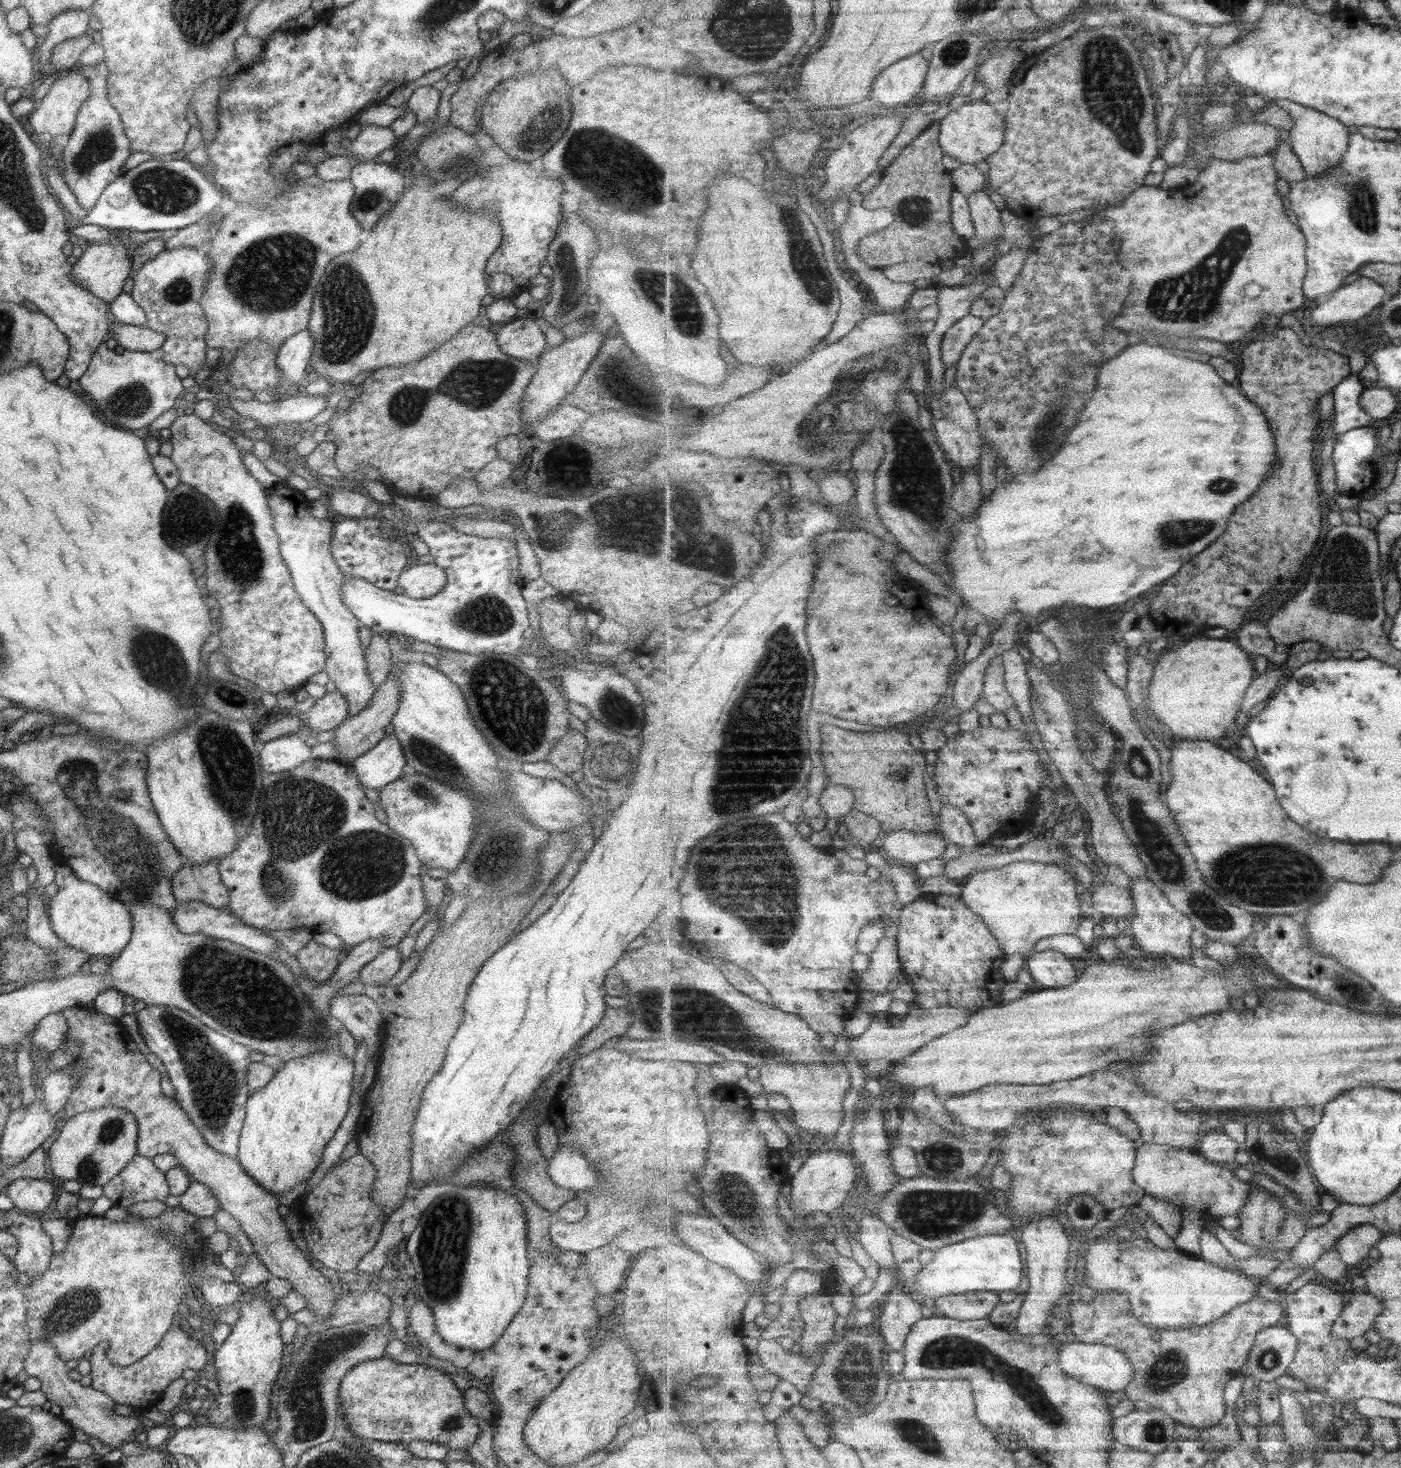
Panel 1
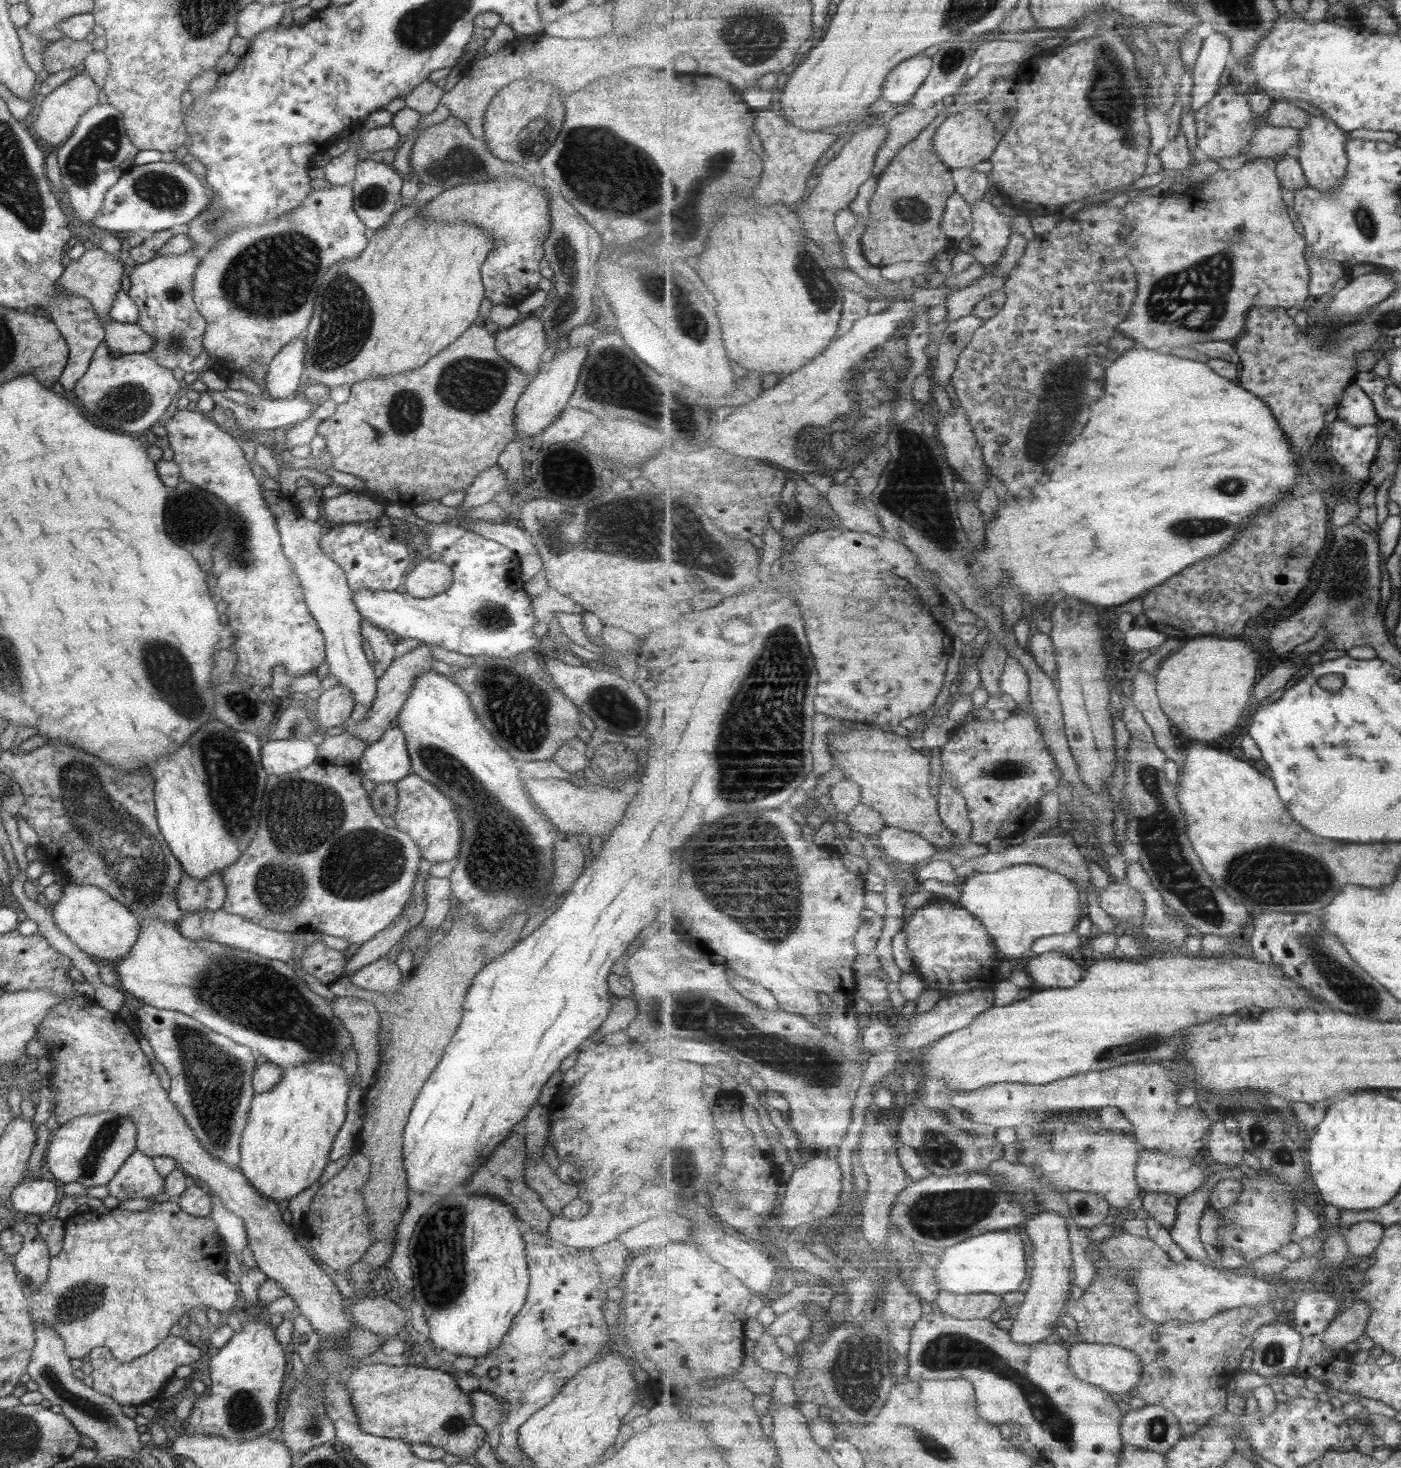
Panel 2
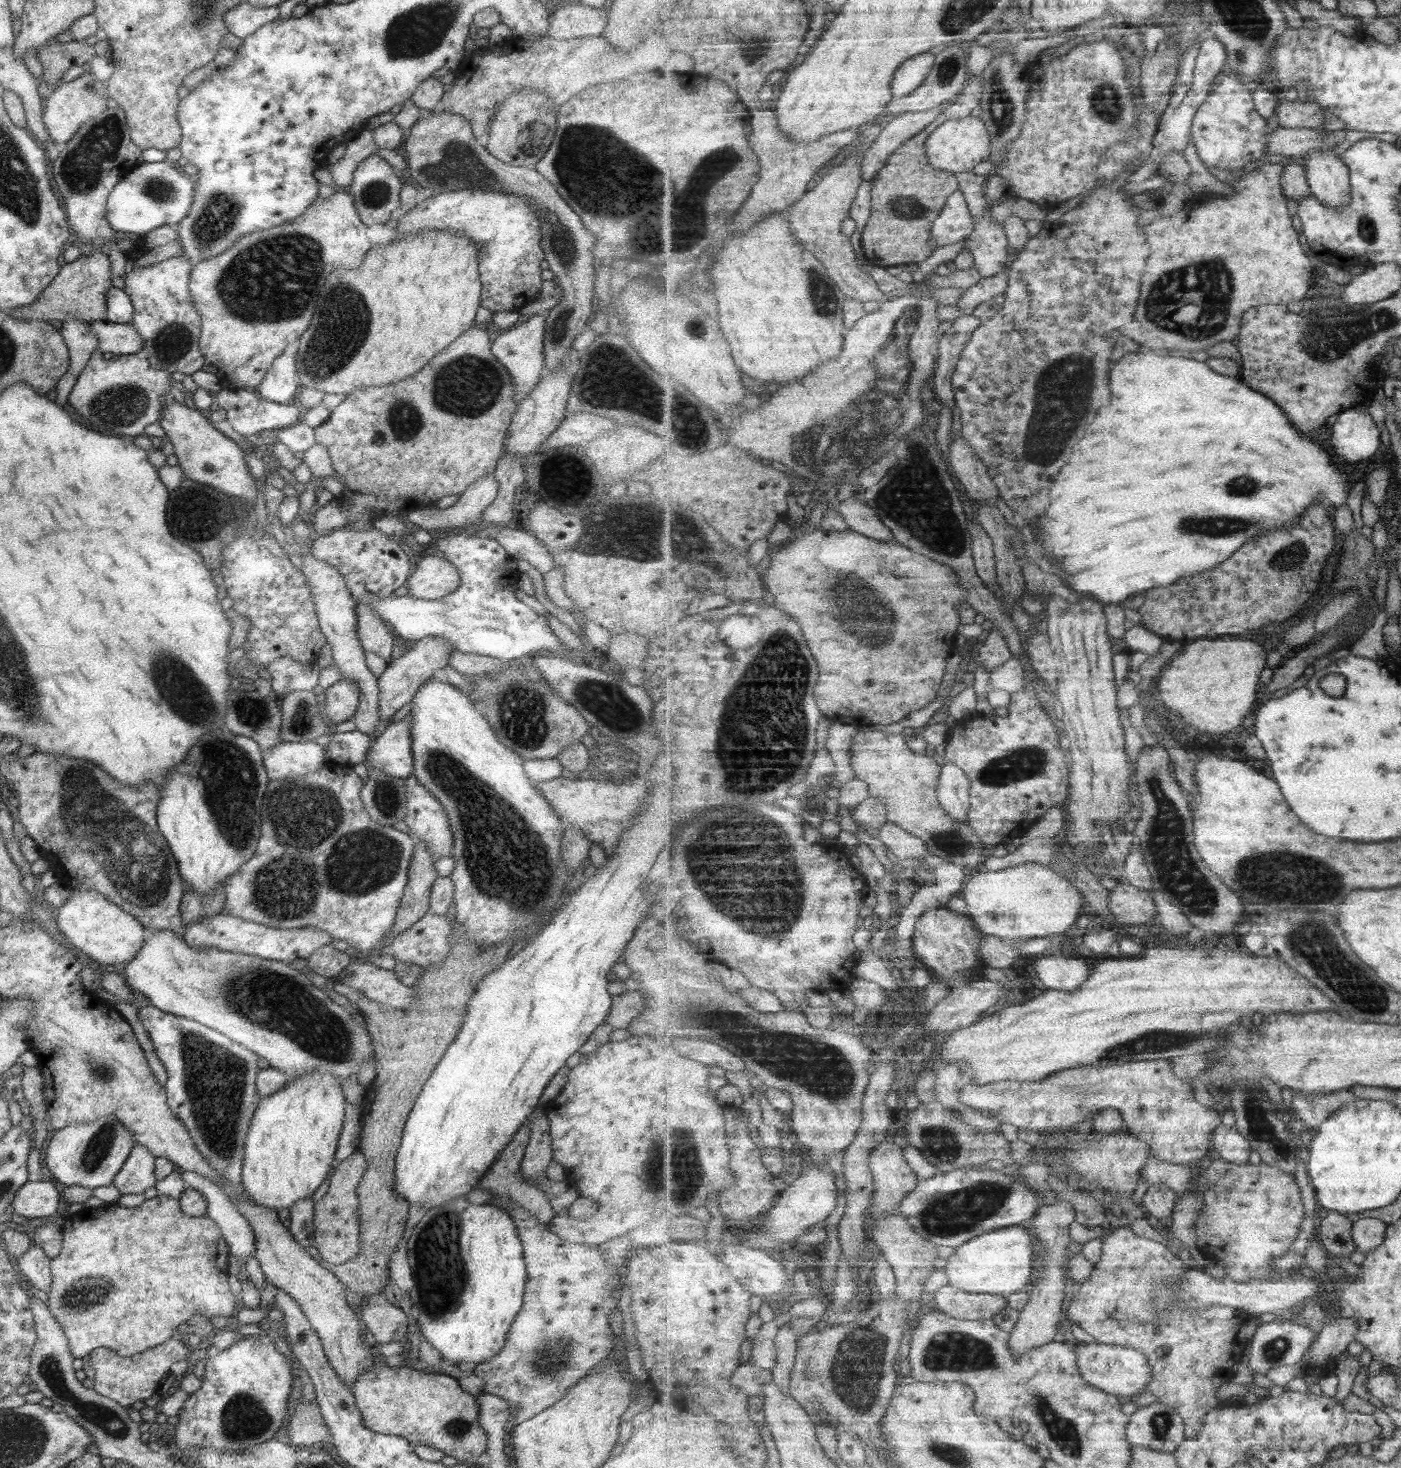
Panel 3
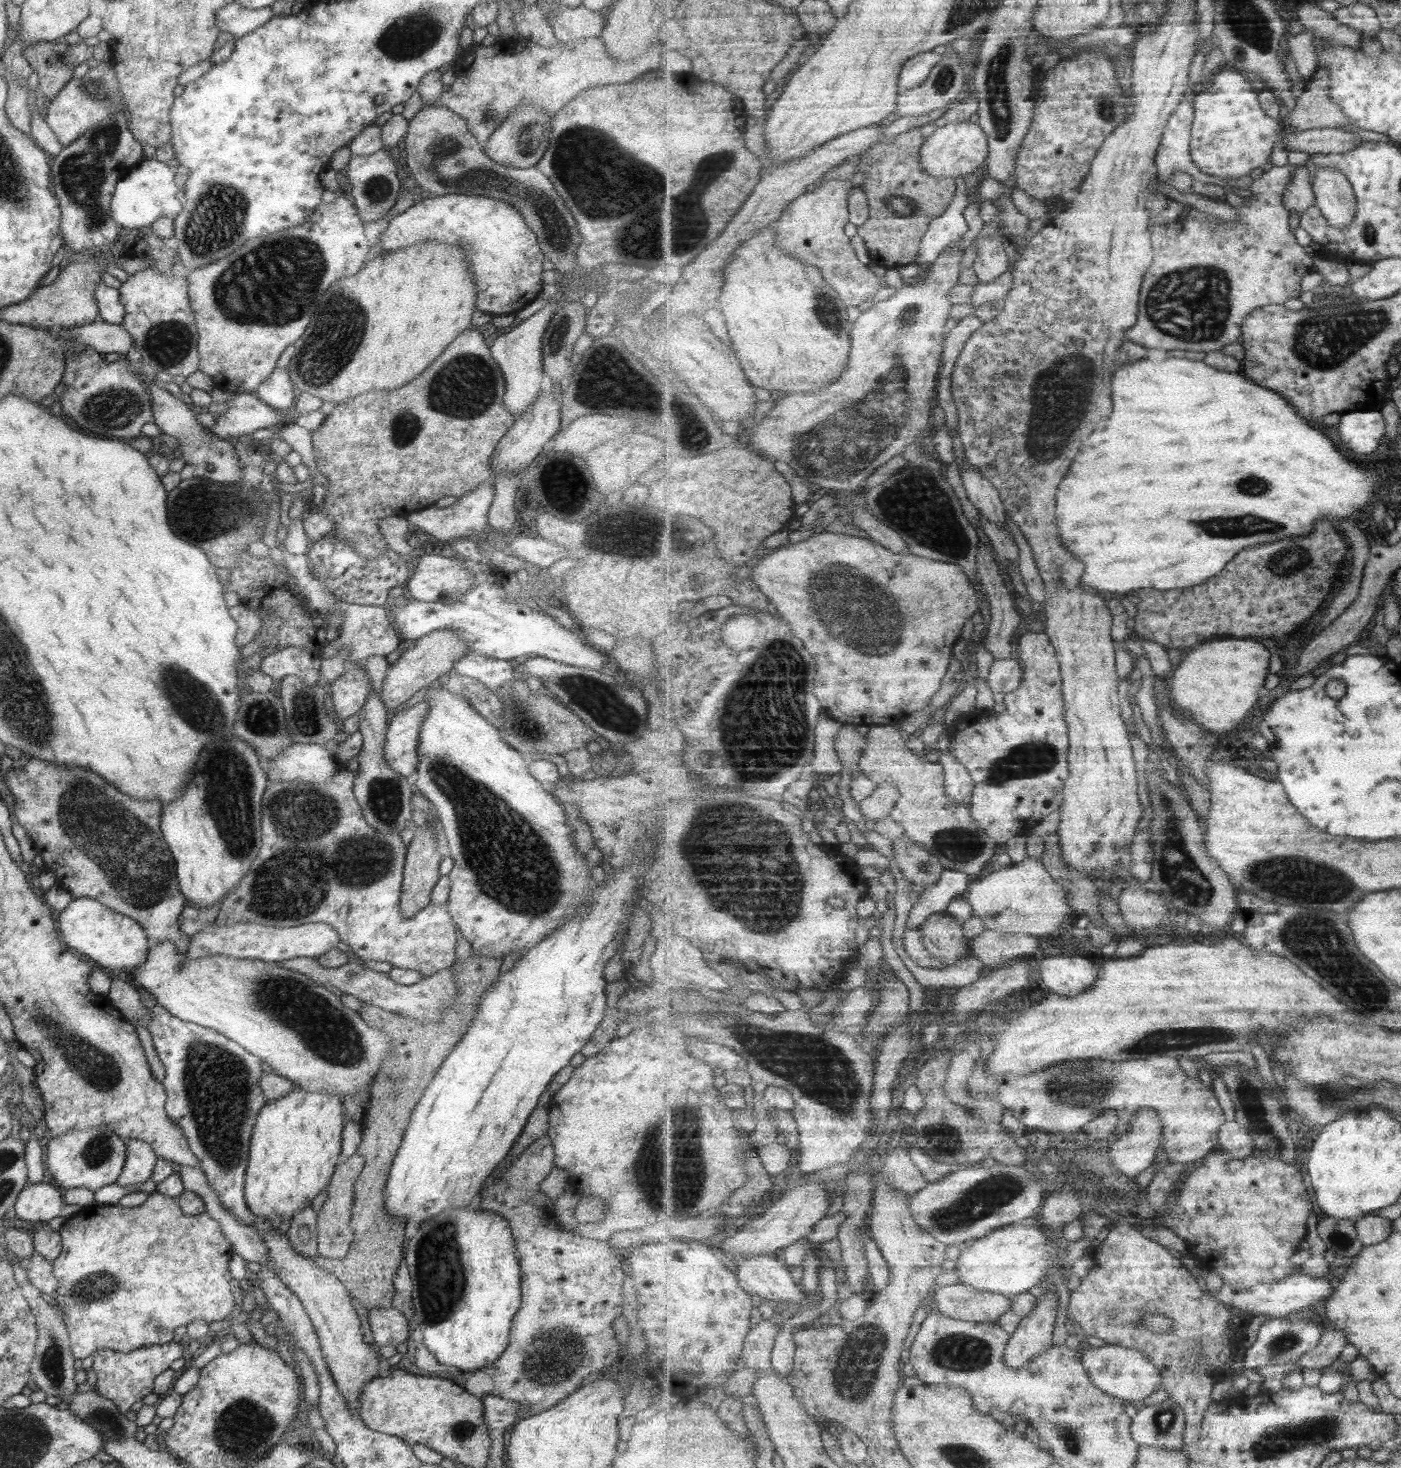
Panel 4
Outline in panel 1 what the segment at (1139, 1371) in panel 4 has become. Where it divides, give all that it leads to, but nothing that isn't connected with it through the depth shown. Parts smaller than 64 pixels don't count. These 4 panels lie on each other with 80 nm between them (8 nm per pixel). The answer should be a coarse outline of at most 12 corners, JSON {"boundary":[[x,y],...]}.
{"boundary":[[1055,1338],[1061,1370],[1125,1392],[1135,1368],[1113,1346]]}

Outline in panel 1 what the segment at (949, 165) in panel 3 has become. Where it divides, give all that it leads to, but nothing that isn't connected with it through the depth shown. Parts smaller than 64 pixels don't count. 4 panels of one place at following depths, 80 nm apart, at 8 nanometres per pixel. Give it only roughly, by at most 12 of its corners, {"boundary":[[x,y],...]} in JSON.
{"boundary":[[954,101],[939,121],[944,153],[987,161],[1005,140],[1003,106]]}

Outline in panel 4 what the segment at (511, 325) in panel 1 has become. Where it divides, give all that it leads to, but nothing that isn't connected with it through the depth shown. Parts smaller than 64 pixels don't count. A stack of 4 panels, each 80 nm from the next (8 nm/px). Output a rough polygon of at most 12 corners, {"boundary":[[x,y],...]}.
{"boundary":[[551,303],[489,348],[514,420],[542,392],[541,338],[561,304]]}

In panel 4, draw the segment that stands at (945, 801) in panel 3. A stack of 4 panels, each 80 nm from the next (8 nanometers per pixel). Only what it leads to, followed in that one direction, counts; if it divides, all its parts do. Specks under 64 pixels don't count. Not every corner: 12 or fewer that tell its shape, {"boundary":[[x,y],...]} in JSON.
{"boundary":[[949,749],[939,762],[946,772],[947,796],[969,805],[974,780]]}

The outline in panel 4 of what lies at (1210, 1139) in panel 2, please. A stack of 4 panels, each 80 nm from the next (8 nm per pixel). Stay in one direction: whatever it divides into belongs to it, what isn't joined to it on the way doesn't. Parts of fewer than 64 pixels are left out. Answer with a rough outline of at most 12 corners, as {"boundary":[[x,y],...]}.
{"boundary":[[1226,1122],[1218,1149],[1239,1160],[1252,1156],[1256,1142],[1241,1122]]}

